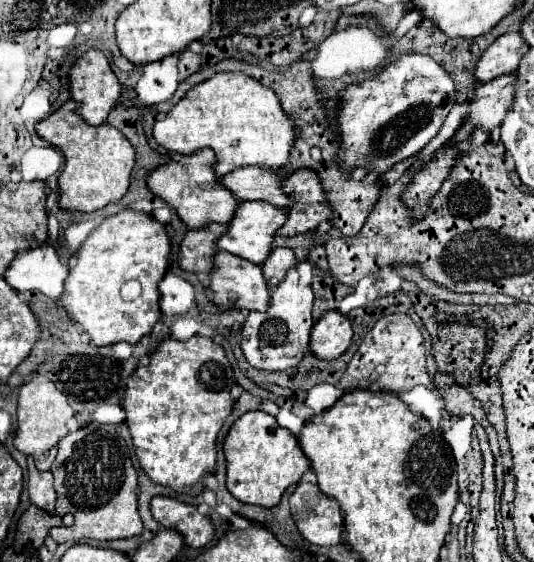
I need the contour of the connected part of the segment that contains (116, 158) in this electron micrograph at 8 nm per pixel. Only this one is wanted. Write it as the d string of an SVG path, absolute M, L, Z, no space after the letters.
M68 100L56 112L46 116L36 124L36 132L48 144L62 150L66 164L58 178L60 192L60 208L62 210L78 210L78 212L94 212L104 208L110 202L118 202L130 184L130 172L134 168L134 148L132 144L112 126L90 126L78 112L78 104Z

